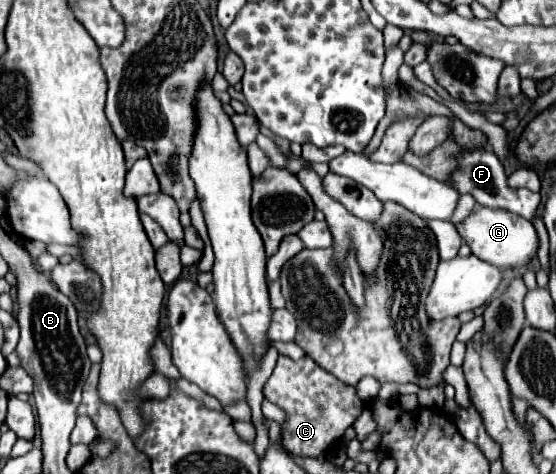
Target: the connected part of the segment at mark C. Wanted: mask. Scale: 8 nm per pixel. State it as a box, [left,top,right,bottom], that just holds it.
[265,356,365,458]

